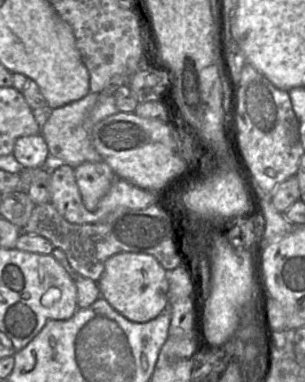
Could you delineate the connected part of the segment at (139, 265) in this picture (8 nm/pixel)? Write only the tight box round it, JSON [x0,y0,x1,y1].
[98,252,168,322]

